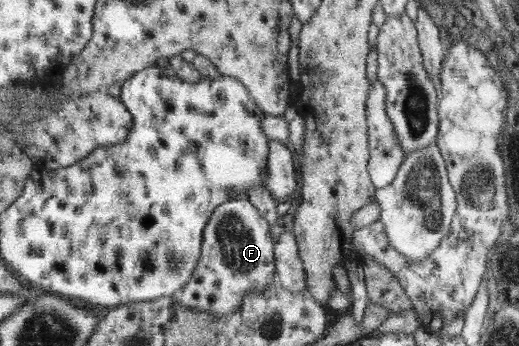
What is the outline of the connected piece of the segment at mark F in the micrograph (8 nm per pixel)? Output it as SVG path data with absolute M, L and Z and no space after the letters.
M242 194L238 199L230 199L216 207L208 226L204 229L203 254L200 266L196 267L195 276L188 282L176 299L180 307L214 315L231 315L243 307L243 297L252 292L265 292L271 284L278 282L276 260L276 242L270 236L268 220L258 212L258 208L248 200L248 194Z

